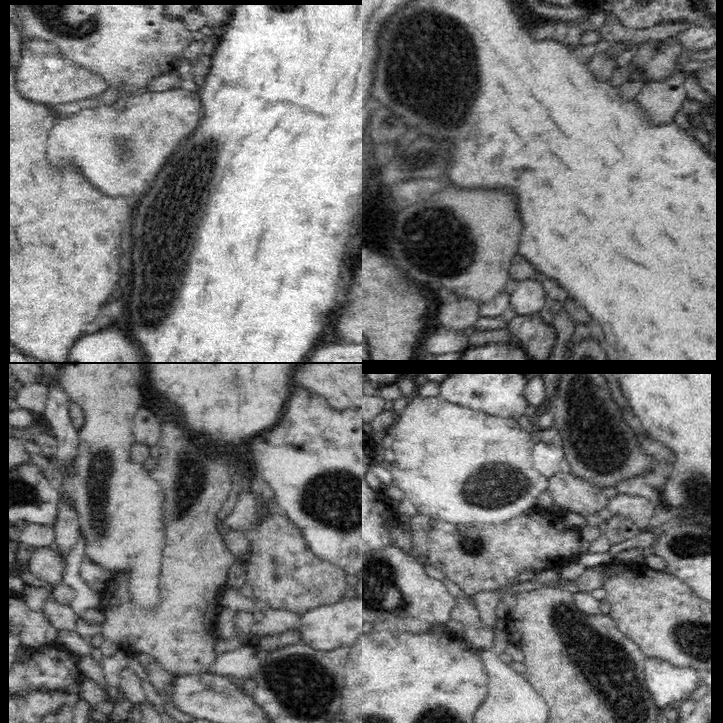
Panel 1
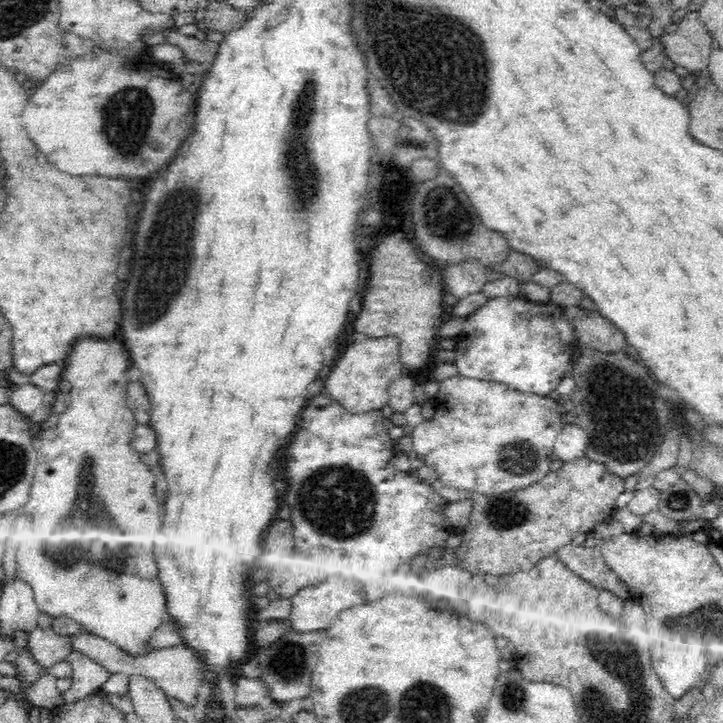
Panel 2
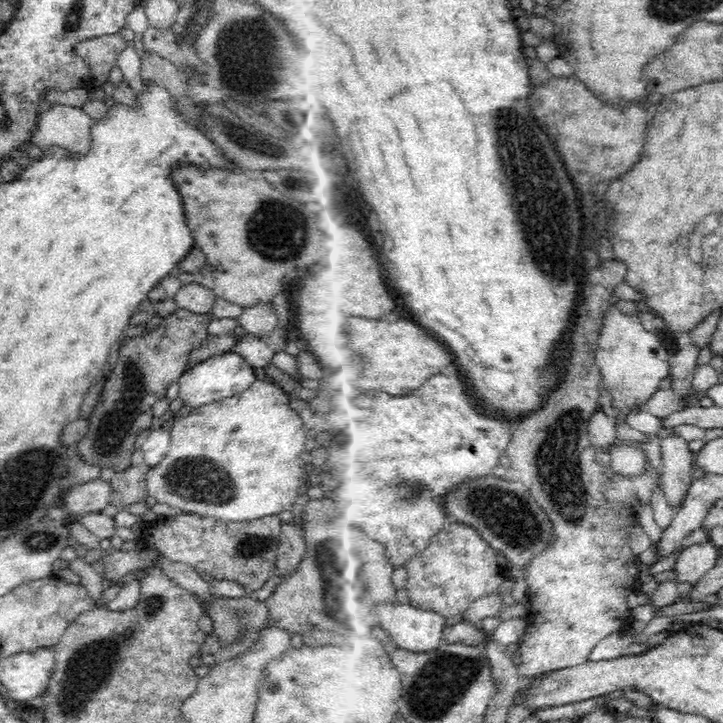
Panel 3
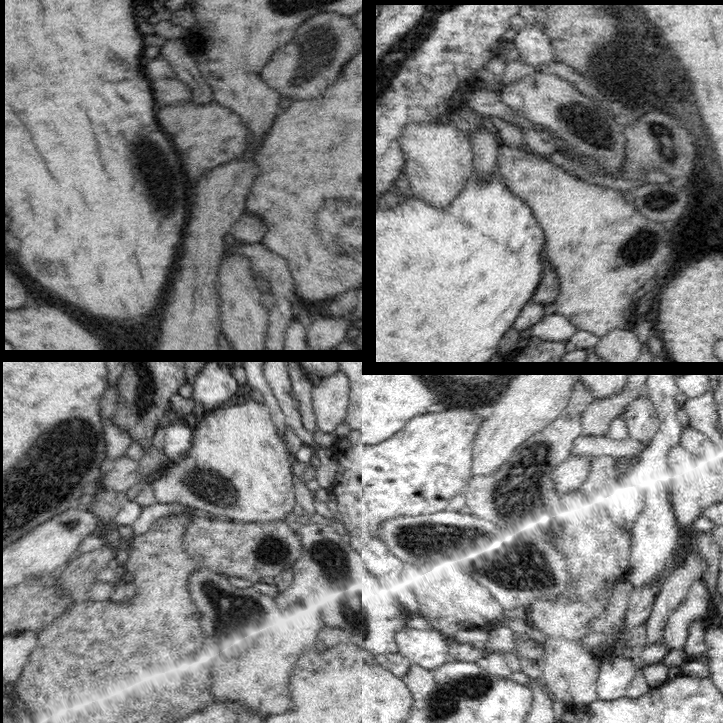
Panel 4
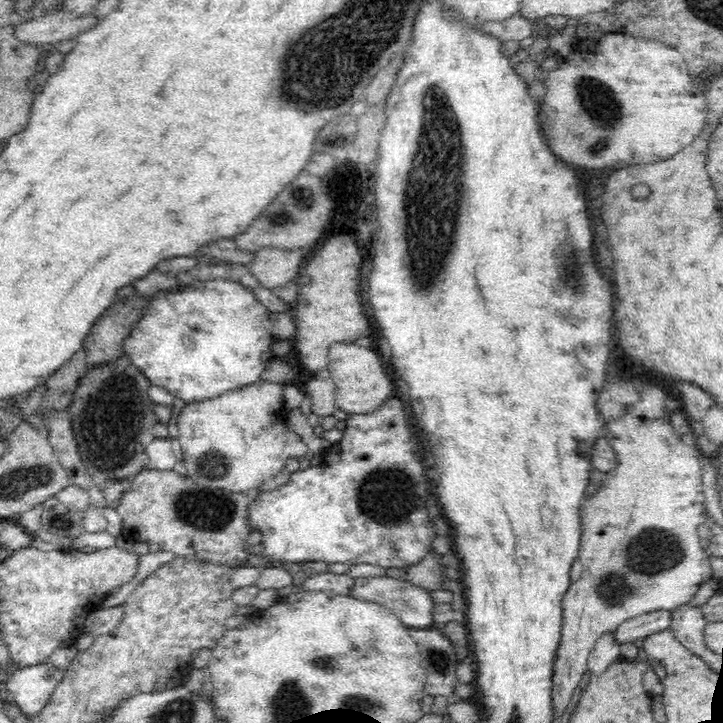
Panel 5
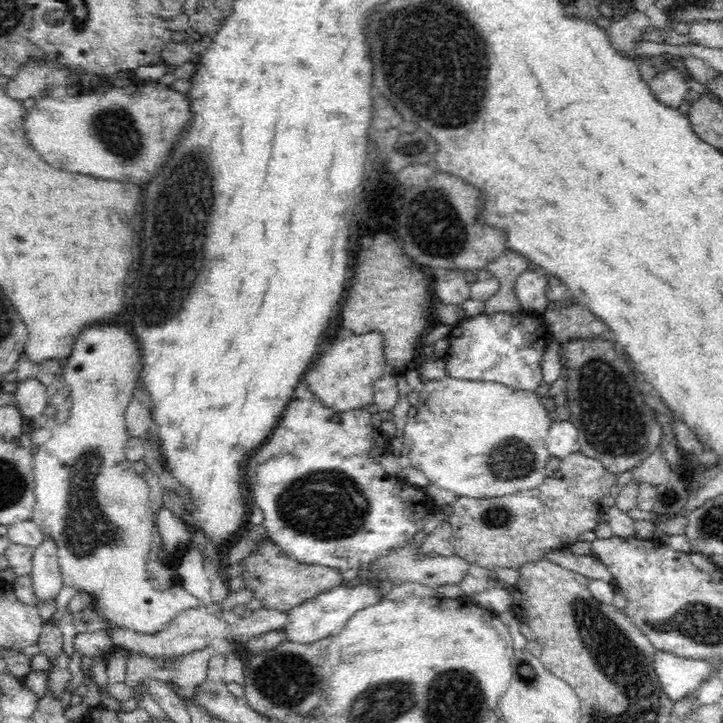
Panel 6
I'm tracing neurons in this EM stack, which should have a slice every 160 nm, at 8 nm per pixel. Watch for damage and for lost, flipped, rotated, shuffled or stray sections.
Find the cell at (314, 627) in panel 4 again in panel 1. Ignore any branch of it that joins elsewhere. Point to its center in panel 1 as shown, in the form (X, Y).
(513, 709)

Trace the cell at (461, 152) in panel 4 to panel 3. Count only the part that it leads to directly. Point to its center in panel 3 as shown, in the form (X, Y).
(69, 126)

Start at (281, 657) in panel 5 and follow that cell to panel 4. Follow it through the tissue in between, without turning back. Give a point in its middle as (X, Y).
(342, 705)

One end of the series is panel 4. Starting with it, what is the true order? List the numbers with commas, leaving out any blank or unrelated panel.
4, 3, 1, 6, 2, 5

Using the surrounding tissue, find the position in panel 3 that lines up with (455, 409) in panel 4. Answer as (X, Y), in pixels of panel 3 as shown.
(489, 366)

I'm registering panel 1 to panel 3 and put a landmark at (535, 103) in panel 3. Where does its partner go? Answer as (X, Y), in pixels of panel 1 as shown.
(195, 124)

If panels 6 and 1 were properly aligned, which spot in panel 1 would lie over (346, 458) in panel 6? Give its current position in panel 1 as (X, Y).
(357, 453)

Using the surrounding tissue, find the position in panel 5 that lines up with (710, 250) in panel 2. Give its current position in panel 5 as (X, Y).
(2, 239)

